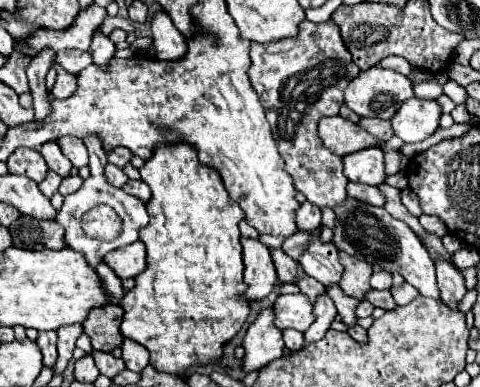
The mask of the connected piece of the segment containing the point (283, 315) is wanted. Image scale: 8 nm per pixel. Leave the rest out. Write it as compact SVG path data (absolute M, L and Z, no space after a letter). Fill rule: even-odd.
M295 293L295 295L279 295L275 301L275 325L279 329L297 329L307 331L307 327L313 323L313 305L307 295Z

